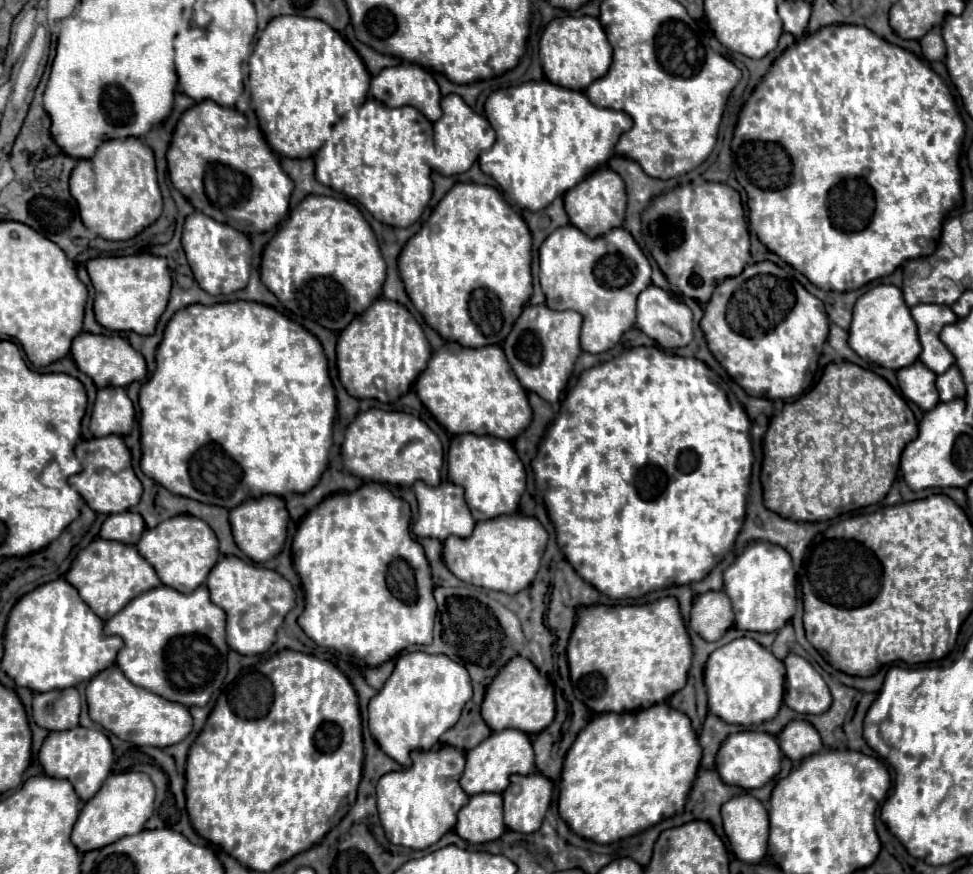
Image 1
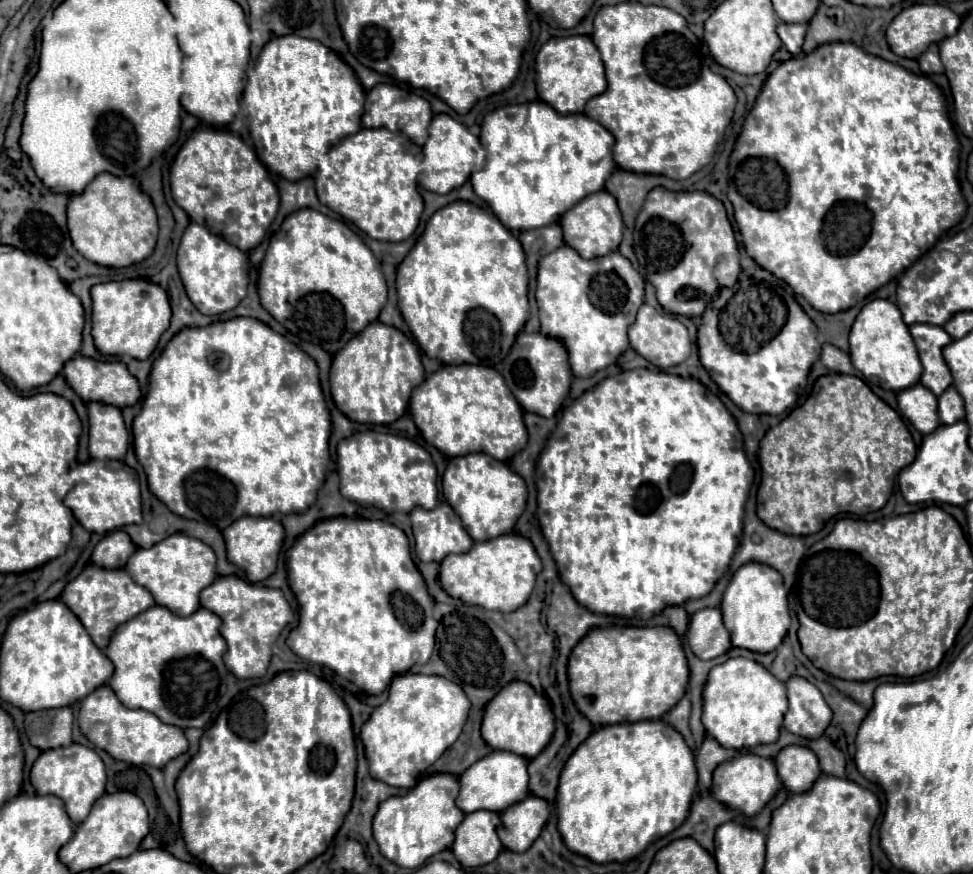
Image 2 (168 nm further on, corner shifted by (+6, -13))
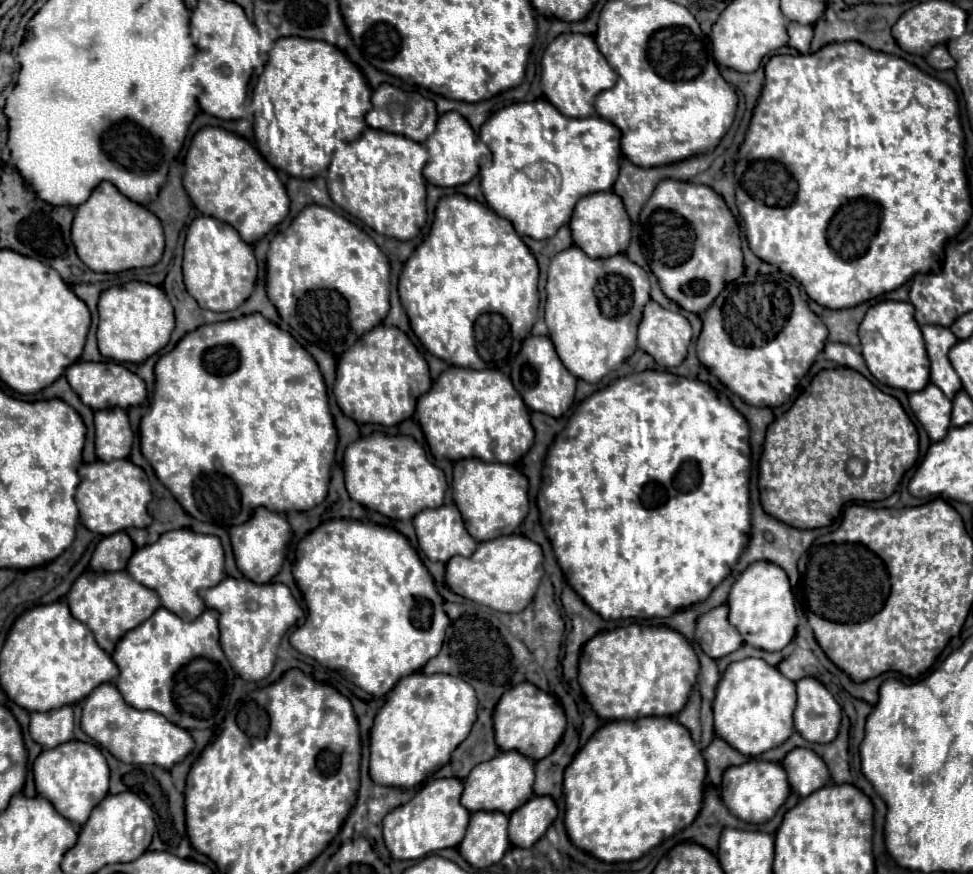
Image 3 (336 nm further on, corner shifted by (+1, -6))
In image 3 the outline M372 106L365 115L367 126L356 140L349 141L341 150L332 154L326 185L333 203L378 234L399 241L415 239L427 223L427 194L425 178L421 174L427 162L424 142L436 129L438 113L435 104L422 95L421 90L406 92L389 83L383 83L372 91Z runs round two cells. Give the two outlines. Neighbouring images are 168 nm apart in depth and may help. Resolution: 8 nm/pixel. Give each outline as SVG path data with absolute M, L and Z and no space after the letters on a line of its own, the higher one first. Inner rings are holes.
M383 83L372 91L372 106L370 112L365 115L367 126L383 132L396 133L405 136L409 140L424 144L436 129L438 113L435 104L422 95L421 90L406 92L389 83Z
M365 128L356 140L332 154L326 185L333 203L378 234L399 241L415 239L427 223L427 194L421 174L427 147L396 133Z

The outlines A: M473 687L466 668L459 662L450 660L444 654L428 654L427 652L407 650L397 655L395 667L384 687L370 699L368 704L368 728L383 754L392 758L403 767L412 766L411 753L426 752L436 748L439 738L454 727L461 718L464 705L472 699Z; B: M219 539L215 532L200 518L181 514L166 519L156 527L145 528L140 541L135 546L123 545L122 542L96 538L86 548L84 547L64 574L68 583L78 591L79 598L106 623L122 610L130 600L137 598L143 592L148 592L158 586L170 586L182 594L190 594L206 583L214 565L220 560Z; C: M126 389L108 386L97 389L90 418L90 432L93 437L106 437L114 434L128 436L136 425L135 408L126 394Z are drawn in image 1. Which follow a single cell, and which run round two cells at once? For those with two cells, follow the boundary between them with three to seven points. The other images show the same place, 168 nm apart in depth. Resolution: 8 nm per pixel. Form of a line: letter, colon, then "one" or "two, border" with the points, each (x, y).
A: one
B: two, border (135, 546), (137, 551), (151, 566), (161, 584)
C: one

